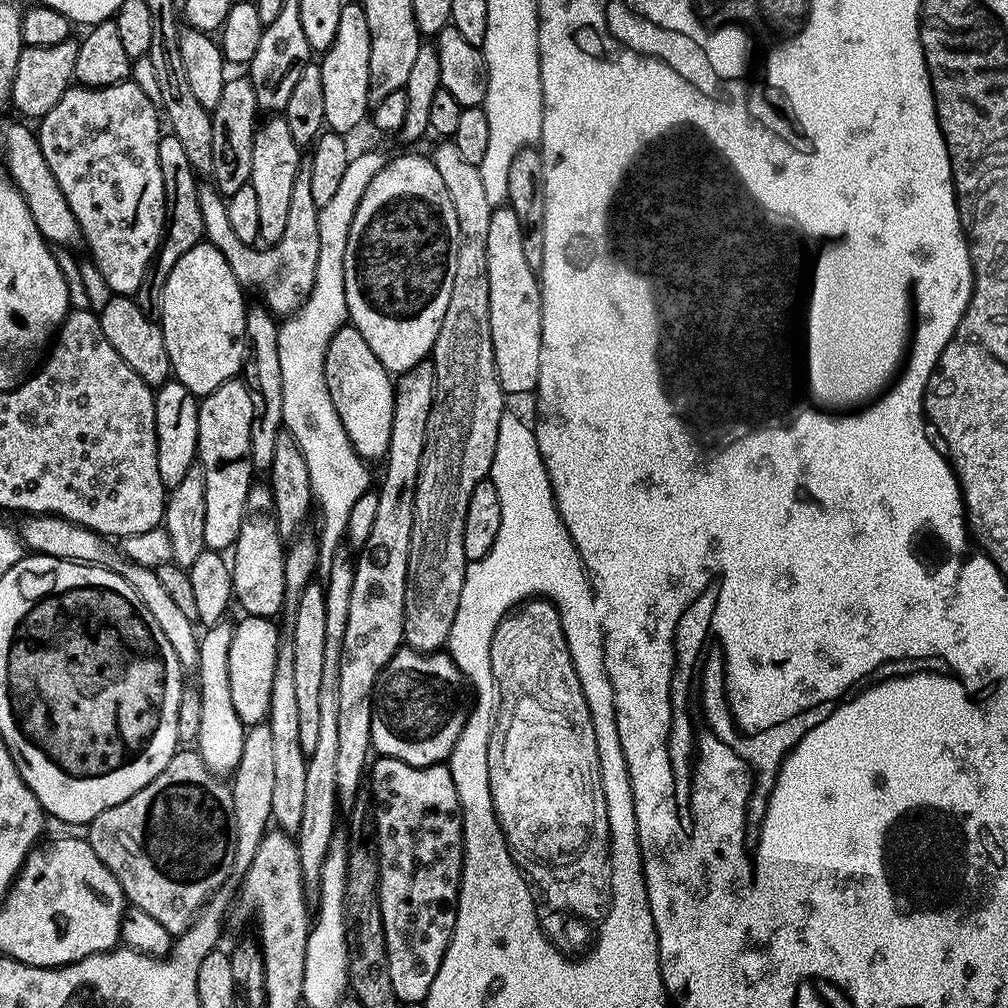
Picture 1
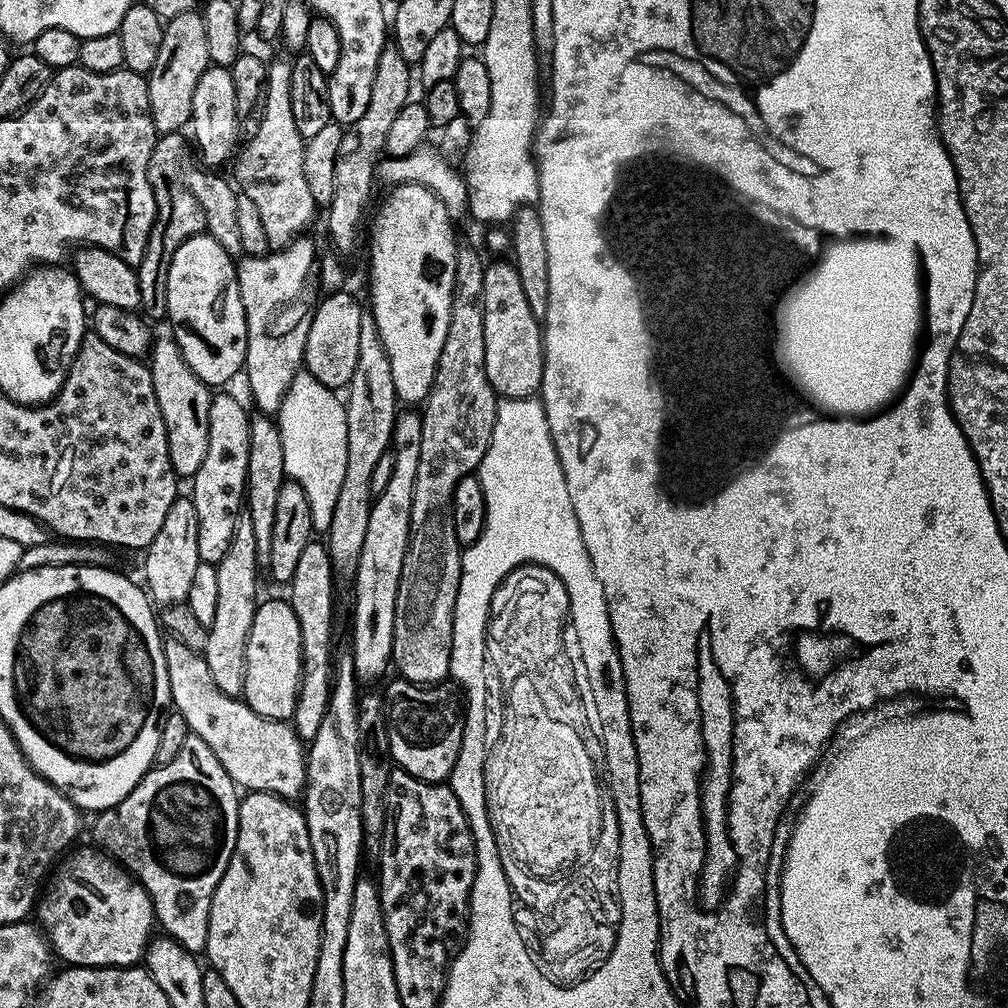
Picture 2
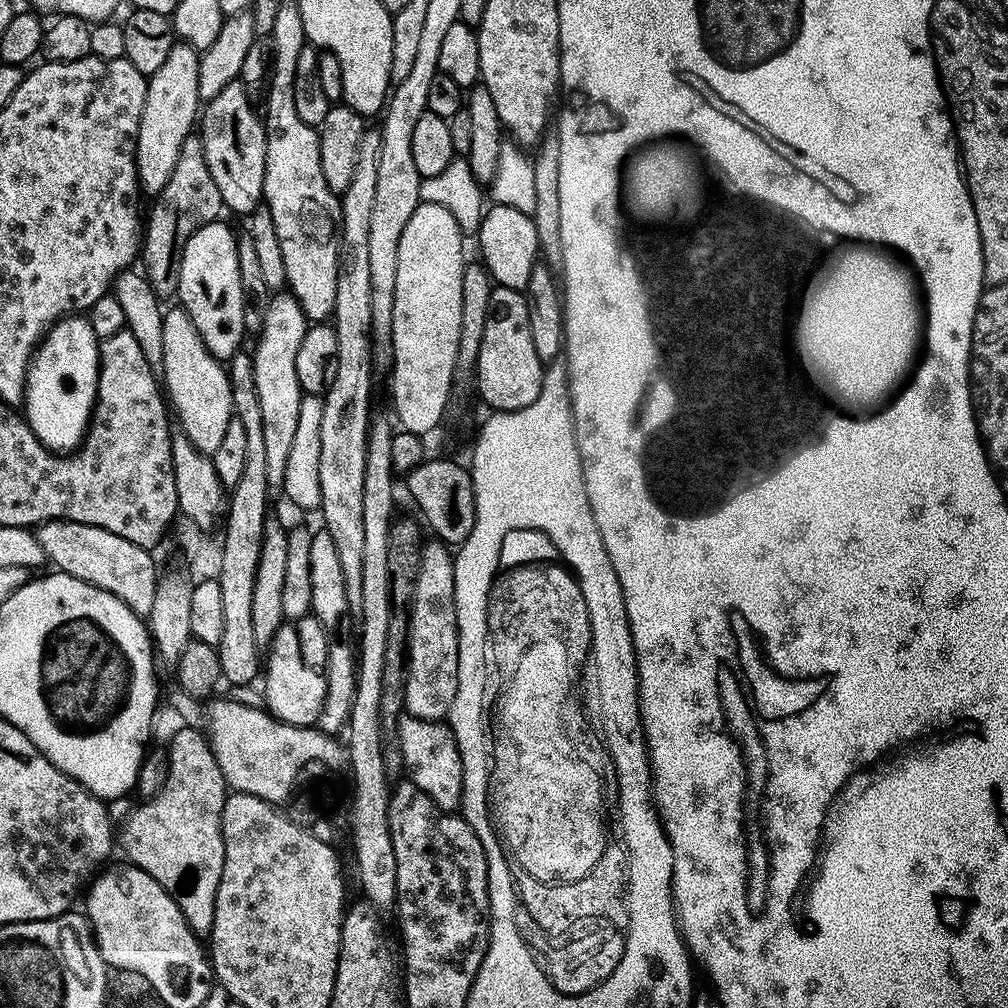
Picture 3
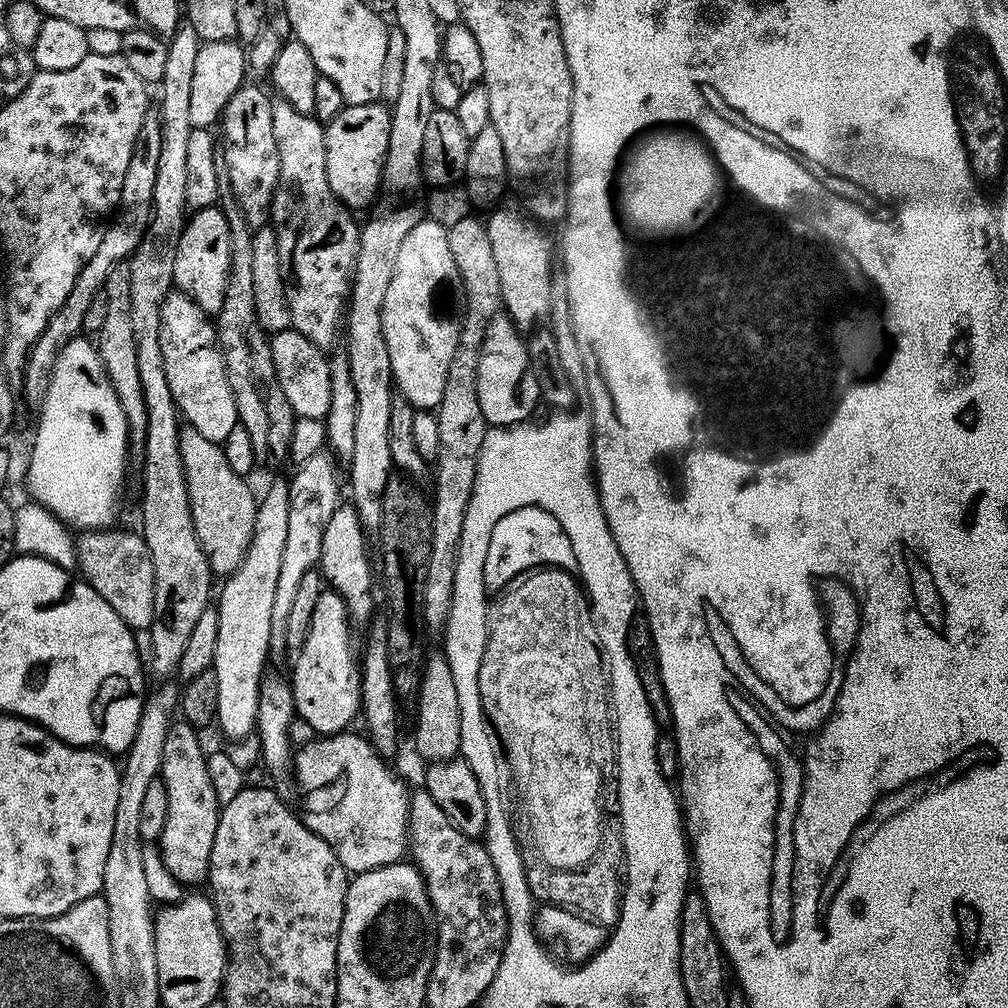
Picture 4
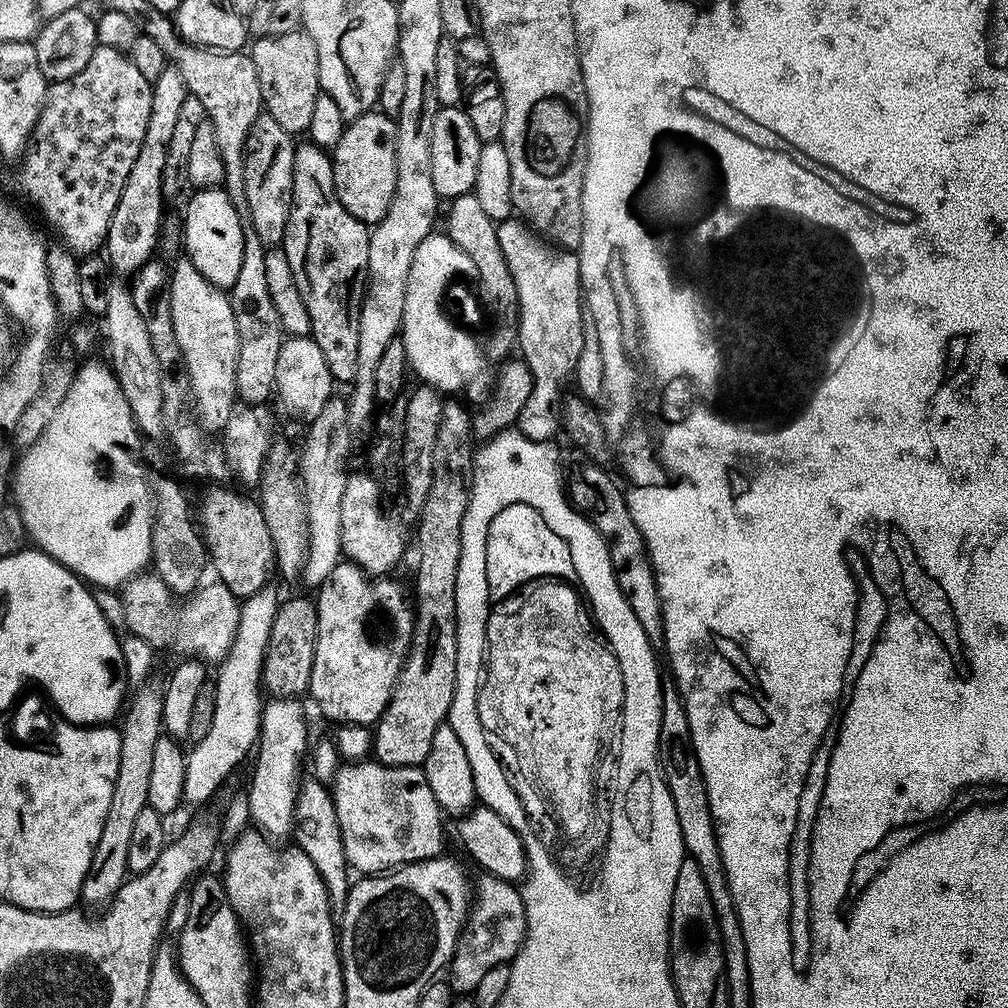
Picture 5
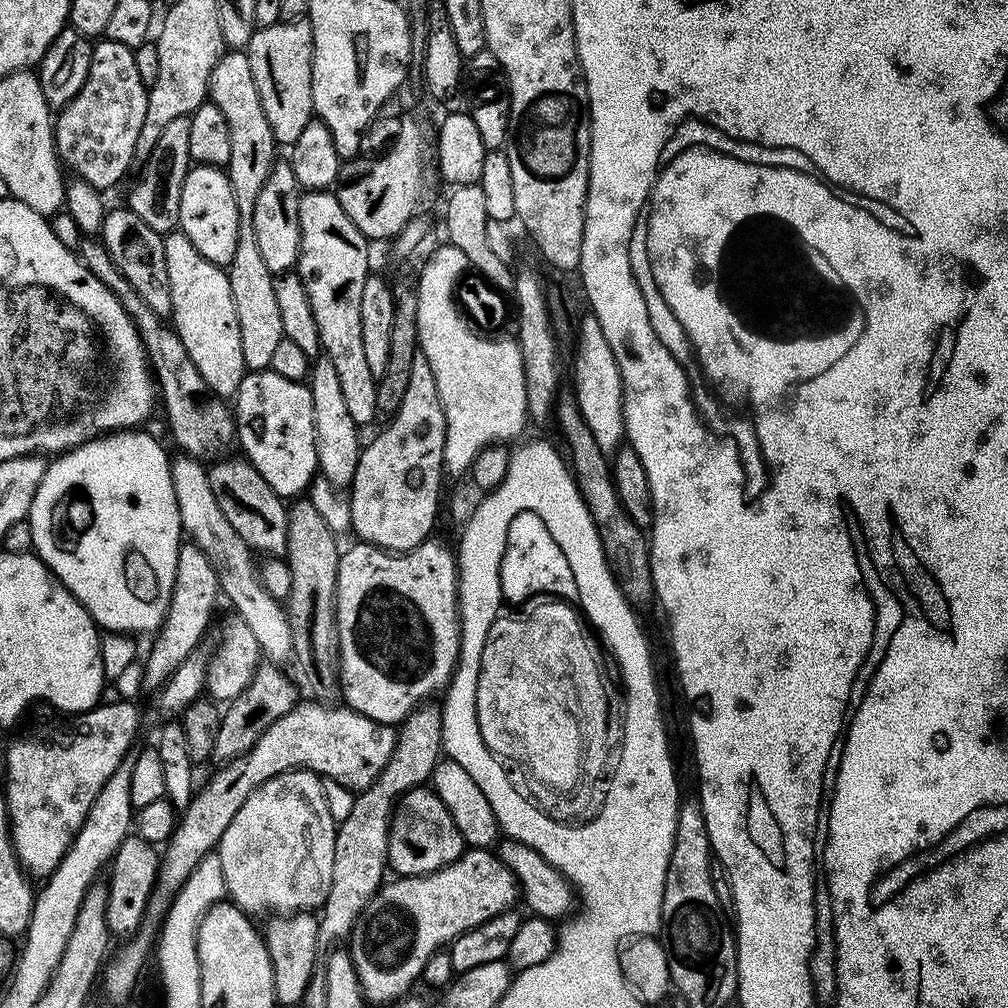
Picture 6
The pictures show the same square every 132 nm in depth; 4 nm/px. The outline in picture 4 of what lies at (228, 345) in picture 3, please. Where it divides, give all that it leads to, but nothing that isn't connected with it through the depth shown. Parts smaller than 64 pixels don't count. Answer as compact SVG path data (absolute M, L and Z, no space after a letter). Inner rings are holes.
M219 207L202 208L187 217L178 244L175 287L191 296L204 312L218 314L224 308L232 270L232 231Z

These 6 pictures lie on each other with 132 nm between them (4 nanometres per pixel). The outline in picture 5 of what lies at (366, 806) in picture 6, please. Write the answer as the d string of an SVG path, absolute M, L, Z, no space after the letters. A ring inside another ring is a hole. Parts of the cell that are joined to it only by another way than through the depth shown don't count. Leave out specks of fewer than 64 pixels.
M448 398L444 401L444 417L442 418L442 422L438 428L438 434L436 435L436 449L432 451L432 481L430 482L430 490L429 494L426 496L426 502L422 505L420 509L418 509L418 516L420 516L420 521L416 524L416 538L414 534L414 548L416 544L416 600L414 596L414 619L412 621L412 644L408 647L408 656L404 659L404 665L402 666L402 670L398 674L398 678L396 679L396 685L394 686L394 690L390 694L390 702L386 706L386 710L381 714L380 719L376 721L374 725L374 739L372 741L372 747L370 749L371 755L374 757L377 764L385 764L386 766L390 766L391 768L414 768L420 765L423 765L424 759L426 758L426 754L430 754L430 742L434 742L434 730L438 730L438 726L444 724L448 719L448 711L450 710L450 702L454 698L454 674L456 673L456 663L458 662L458 646L456 645L456 606L458 603L458 597L456 595L456 583L458 582L458 562L460 561L460 551L462 550L462 518L466 518L466 506L470 502L470 498L472 497L472 471L474 470L474 466L476 465L476 453L477 449L473 446L474 445L474 437L472 434L472 422L474 419L473 413L468 413L466 409L463 408L462 405L459 404L459 399L456 398Z

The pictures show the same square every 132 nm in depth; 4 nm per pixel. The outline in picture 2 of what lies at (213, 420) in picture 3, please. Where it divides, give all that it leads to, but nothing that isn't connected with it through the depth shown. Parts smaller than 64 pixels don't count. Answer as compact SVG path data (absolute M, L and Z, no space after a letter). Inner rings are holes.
M171 338L157 339L150 349L150 367L154 394L158 398L158 410L162 410L162 422L166 422L166 438L170 446L170 462L177 477L195 477L198 466L206 458L206 442L210 438L210 402L213 393L186 366L180 348Z

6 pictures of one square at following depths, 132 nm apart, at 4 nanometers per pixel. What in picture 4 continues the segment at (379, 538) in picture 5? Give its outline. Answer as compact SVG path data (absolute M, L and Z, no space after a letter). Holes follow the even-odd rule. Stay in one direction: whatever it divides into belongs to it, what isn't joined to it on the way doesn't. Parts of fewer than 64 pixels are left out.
M341 503L339 507L334 510L334 514L332 514L330 517L330 522L327 523L326 528L323 531L321 556L318 563L318 568L319 571L322 573L322 576L322 571L324 571L324 576L326 579L328 579L329 586L332 587L333 590L336 591L342 599L344 599L344 604L348 608L368 608L372 604L372 564L370 561L368 561L368 544L366 541L364 541L364 539L366 539L366 533L364 531L364 528L360 525L360 519L358 518L356 509L352 507L351 503Z

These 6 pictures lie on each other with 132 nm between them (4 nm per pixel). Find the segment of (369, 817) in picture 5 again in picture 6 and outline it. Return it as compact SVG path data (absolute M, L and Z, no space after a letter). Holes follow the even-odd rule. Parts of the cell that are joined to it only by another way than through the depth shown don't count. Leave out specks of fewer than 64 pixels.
M431 787L412 788L405 796L400 797L396 810L392 814L392 824L388 828L388 868L397 877L425 876L444 868L454 862L466 851L466 845L458 826L454 826L454 818L450 818L450 810L442 806L442 798L432 791Z

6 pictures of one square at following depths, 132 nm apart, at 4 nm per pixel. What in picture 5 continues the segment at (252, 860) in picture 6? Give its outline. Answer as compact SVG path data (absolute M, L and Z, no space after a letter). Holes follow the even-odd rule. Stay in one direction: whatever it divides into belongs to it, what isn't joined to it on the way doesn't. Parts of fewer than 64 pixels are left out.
M272 698L262 708L256 769L252 772L252 789L248 792L248 812L257 824L253 825L269 837L284 836L287 832L289 835L294 828L296 795L302 783L300 751L308 740L308 724L304 721L304 708L300 703L296 698Z

